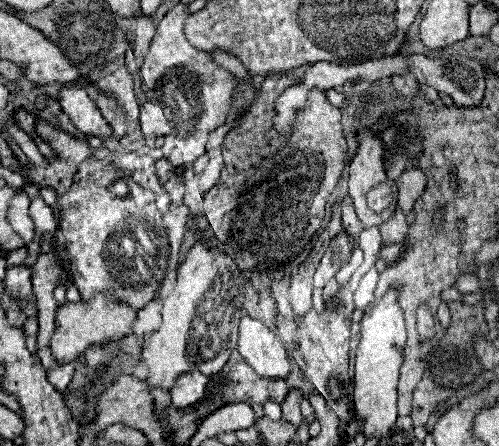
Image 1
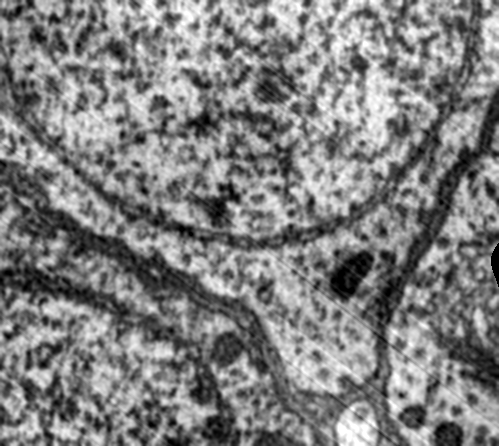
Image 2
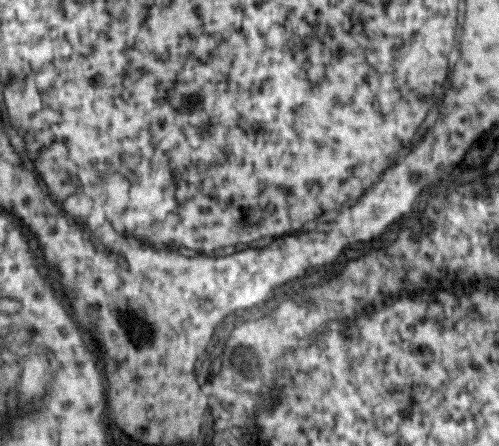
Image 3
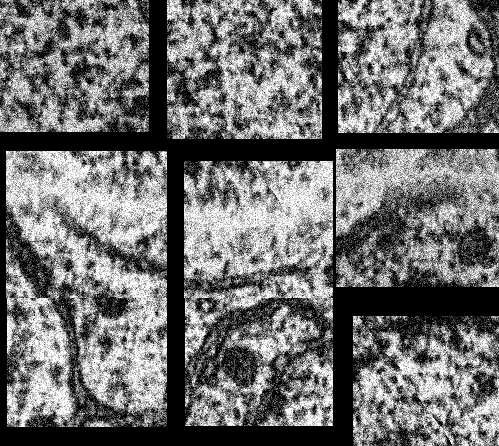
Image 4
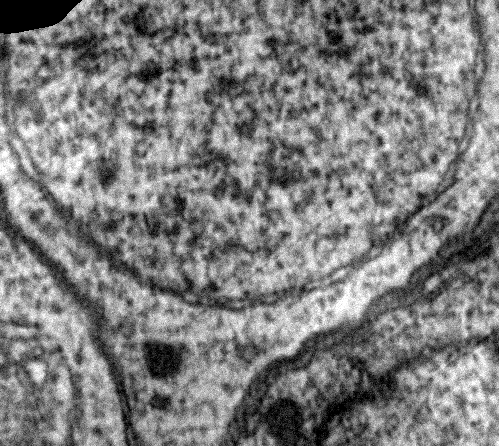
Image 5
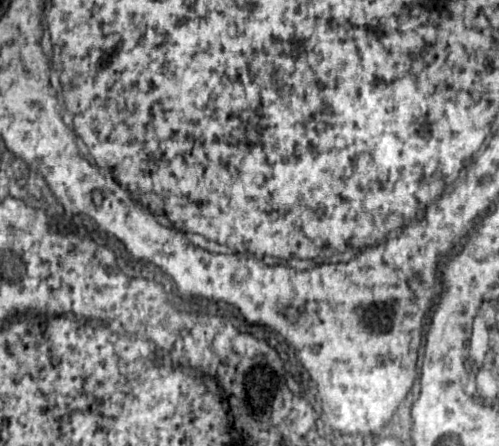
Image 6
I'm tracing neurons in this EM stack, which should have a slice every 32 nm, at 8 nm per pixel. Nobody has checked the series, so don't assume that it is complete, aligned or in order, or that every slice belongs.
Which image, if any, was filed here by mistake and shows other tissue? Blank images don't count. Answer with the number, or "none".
1

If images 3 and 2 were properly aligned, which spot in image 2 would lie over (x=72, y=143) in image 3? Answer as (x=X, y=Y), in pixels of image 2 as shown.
(x=386, y=126)

